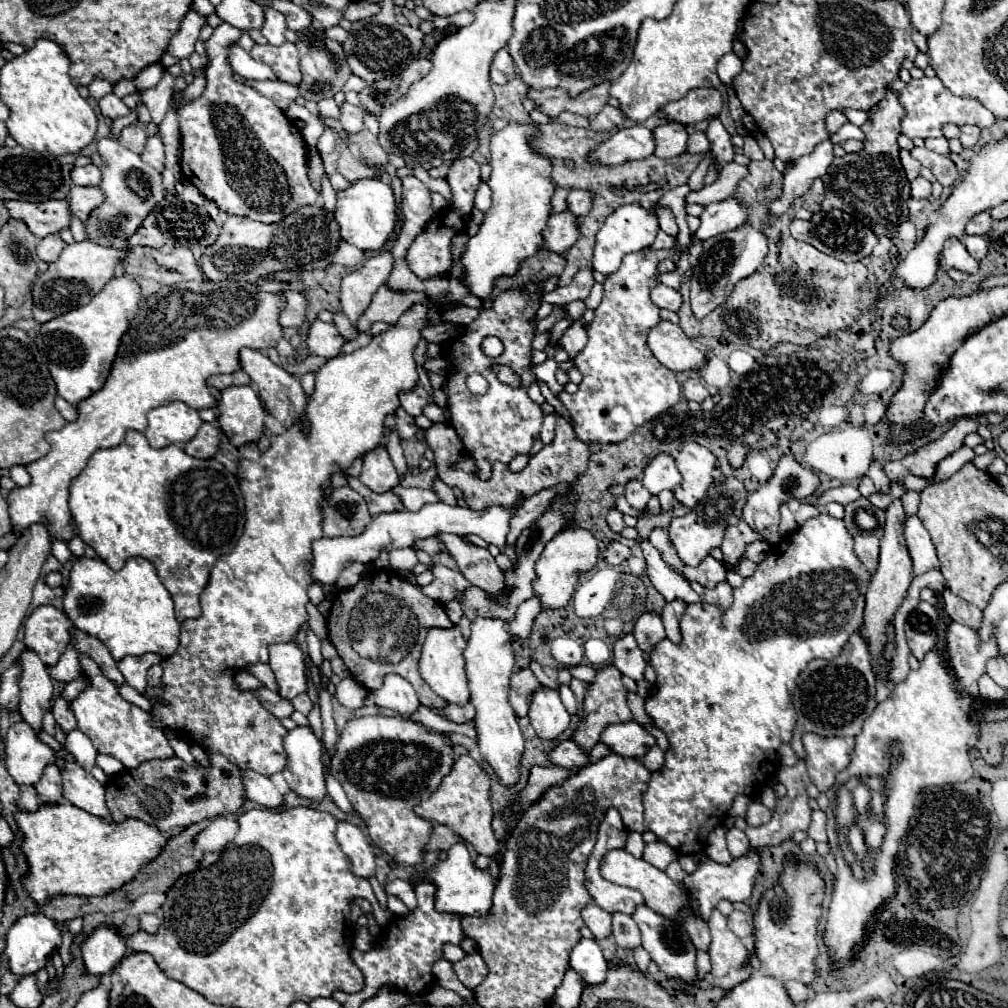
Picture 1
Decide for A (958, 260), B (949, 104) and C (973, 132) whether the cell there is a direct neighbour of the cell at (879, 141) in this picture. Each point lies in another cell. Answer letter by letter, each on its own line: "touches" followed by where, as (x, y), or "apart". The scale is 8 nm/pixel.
A: apart
B: touches (904, 112)
C: apart

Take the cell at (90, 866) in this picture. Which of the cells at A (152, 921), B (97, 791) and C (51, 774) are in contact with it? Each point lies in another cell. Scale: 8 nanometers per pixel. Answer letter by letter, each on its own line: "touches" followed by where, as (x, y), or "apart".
A: apart
B: touches (84, 810)
C: touches (51, 803)

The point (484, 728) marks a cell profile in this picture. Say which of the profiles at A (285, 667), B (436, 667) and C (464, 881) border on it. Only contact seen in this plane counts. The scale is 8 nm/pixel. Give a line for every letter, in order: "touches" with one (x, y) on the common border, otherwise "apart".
A: apart
B: touches (465, 671)
C: apart

